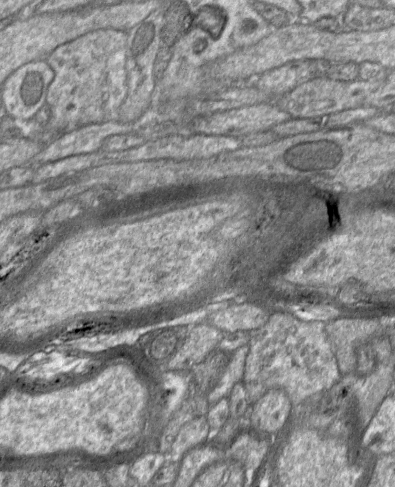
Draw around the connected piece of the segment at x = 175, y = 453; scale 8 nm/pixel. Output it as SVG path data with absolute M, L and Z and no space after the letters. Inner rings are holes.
M207 416L197 417L186 423L175 438L168 454L168 461L175 462L179 467L185 454L192 448L210 441L212 431Z

